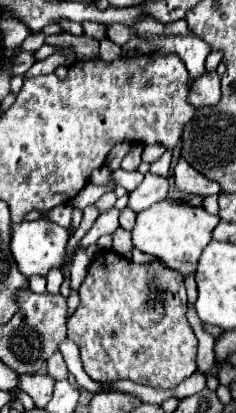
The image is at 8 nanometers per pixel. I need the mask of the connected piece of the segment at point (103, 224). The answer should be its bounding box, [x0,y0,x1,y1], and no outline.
[63,208,119,277]

